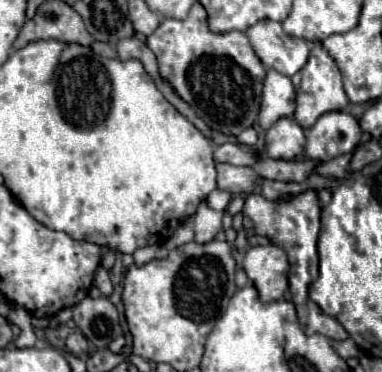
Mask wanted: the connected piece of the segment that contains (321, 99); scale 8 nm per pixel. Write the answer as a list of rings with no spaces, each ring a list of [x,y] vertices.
[[[315,46],[309,54],[307,64],[291,78],[295,92],[297,92],[297,110],[295,110],[295,120],[299,122],[299,126],[303,128],[311,128],[315,124],[315,120],[325,114],[325,112],[333,112],[333,110],[343,110],[349,100],[347,94],[343,90],[343,80],[341,80],[341,72],[335,64],[335,60],[327,54],[327,50],[323,46]]]

